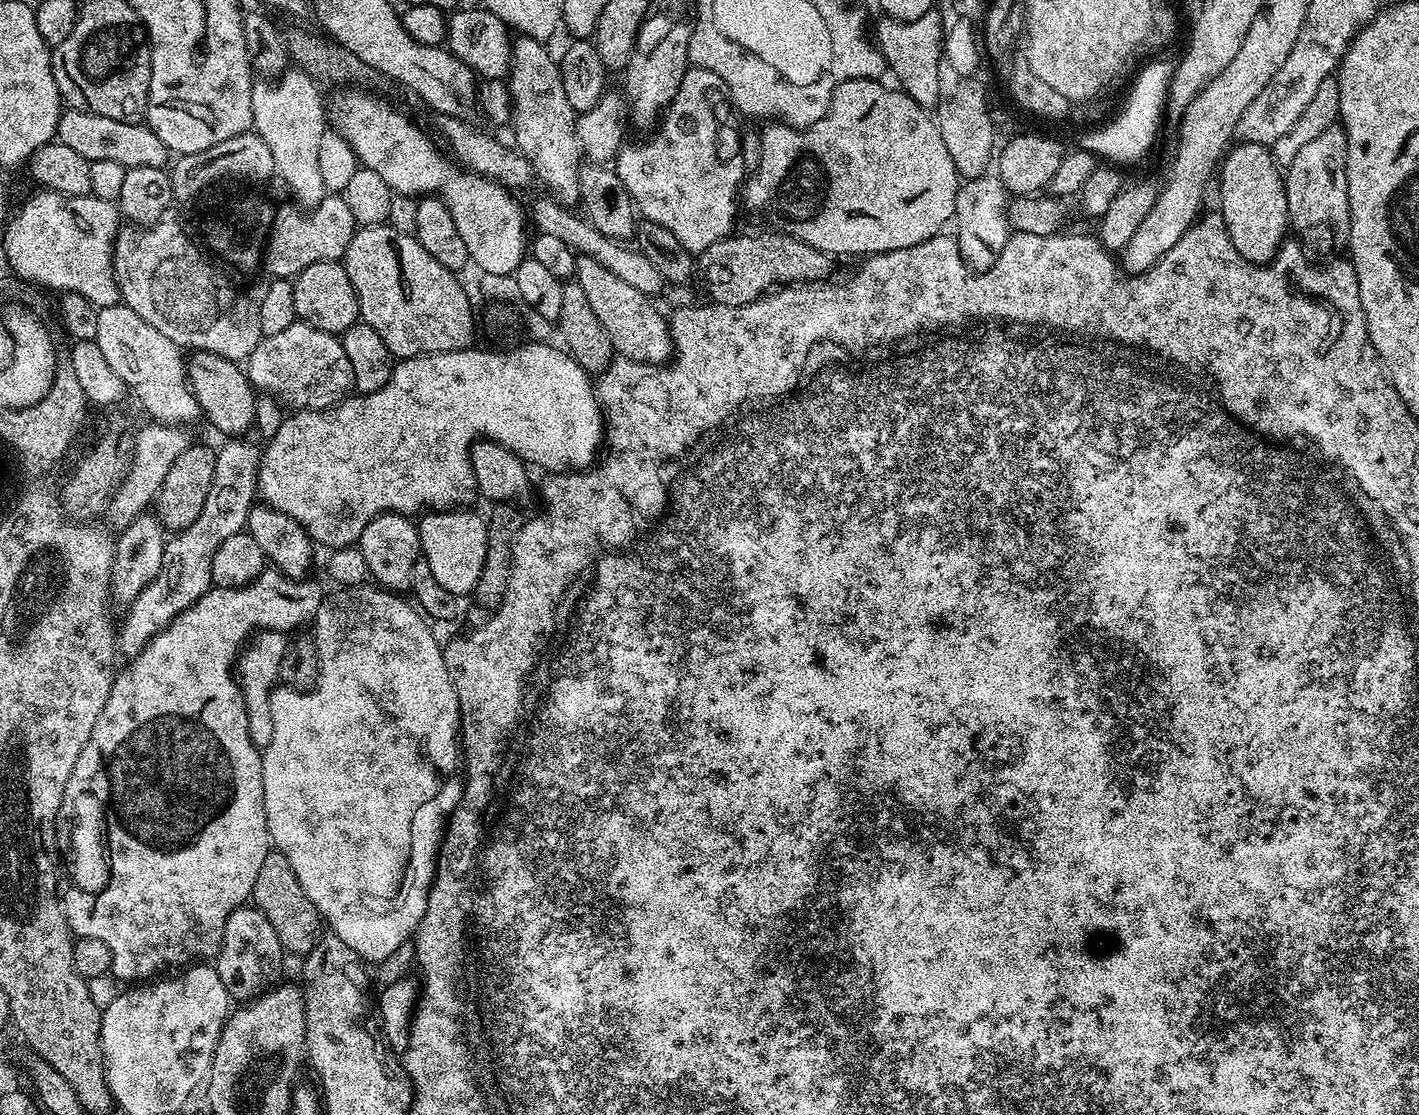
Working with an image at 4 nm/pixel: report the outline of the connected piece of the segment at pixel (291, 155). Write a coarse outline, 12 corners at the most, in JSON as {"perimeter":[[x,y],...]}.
{"perimeter":[[299,70],[252,85],[252,128],[304,210],[326,194],[326,104]]}

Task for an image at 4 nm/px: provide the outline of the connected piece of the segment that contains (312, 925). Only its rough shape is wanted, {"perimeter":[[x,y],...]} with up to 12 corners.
{"perimeter":[[268,851],[250,900],[285,953],[307,954],[322,935],[286,854]]}

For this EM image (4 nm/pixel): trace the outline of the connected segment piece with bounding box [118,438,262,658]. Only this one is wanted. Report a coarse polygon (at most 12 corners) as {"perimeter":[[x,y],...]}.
{"perimeter":[[259,443],[217,451],[201,514],[165,543],[127,605],[118,652],[139,654],[213,587],[210,566],[247,529]]}

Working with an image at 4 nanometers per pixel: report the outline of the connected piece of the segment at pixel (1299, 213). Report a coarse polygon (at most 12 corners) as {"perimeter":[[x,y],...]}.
{"perimeter":[[1332,123],[1283,178],[1305,254],[1343,253],[1350,234],[1346,138]]}

